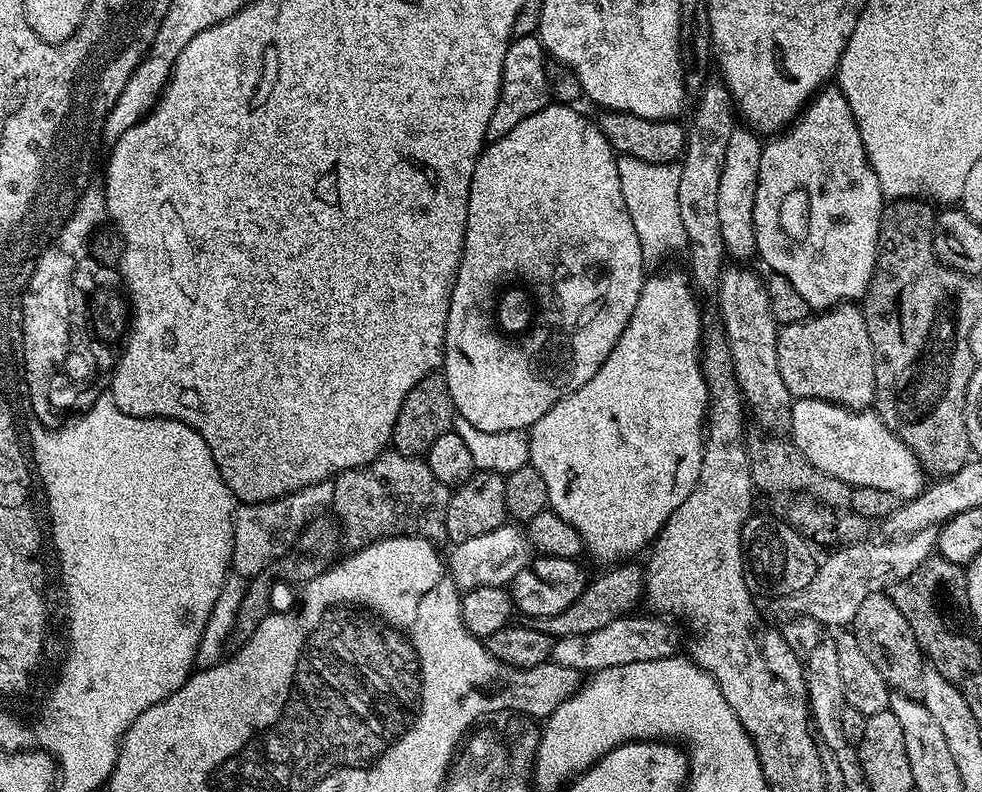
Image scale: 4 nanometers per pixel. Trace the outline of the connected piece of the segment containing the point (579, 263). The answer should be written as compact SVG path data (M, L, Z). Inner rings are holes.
M550 102L542 110L538 110L538 114L522 118L522 122L518 122L518 126L510 130L510 134L491 141L480 153L474 166L470 182L464 249L446 318L442 375L450 386L450 398L456 407L456 415L466 418L479 430L524 432L531 429L532 424L538 422L538 418L542 418L546 410L550 410L550 406L574 394L574 390L582 390L582 386L586 386L586 382L590 382L590 378L598 374L602 362L606 362L610 350L614 350L614 346L620 341L622 330L626 330L634 314L634 306L638 306L640 301L640 291L646 279L646 265L642 246L638 242L638 230L634 230L634 222L630 222L630 210L626 210L626 198L622 198L622 182L618 182L616 165L617 153L612 151L612 143L604 136L599 123L595 119L587 120L578 108L572 104ZM516 281L527 285L534 297L534 323L519 338L509 338L498 330L493 308L501 285Z

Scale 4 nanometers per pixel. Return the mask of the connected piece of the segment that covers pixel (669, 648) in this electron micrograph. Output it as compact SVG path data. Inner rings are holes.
M629 614L620 620L602 626L591 634L574 634L574 638L562 638L552 645L551 659L557 664L567 664L581 670L599 670L610 666L622 666L639 660L657 660L677 655L680 648L680 632L671 619L660 614L636 616Z

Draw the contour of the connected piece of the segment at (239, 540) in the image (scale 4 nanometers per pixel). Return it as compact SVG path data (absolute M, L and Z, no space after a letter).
M323 480L302 486L302 490L288 492L273 500L263 500L257 504L237 503L232 519L234 538L231 571L235 575L251 578L259 572L265 572L276 560L283 560L295 548L297 540L311 520L325 515L326 510L331 509L333 498L332 480Z

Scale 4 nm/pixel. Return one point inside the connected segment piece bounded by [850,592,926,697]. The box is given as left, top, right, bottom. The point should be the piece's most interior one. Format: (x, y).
(881, 631)

